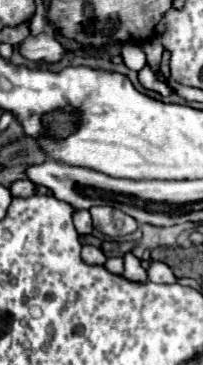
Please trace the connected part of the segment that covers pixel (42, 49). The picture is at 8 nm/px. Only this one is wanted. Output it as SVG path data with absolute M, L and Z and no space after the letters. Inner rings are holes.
M40 33L26 37L20 45L20 53L36 63L58 63L66 55L66 49L54 39L52 33Z

